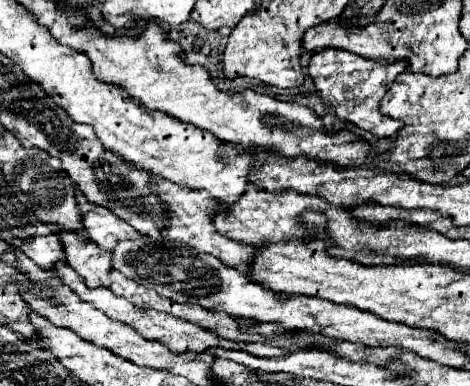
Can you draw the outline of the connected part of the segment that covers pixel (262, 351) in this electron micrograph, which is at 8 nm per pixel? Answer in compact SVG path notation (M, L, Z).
M238 343L238 349L248 351L252 355L258 355L258 357L282 357L282 355L288 353L280 347L270 347L270 345L264 345L264 343L246 343L246 345Z

